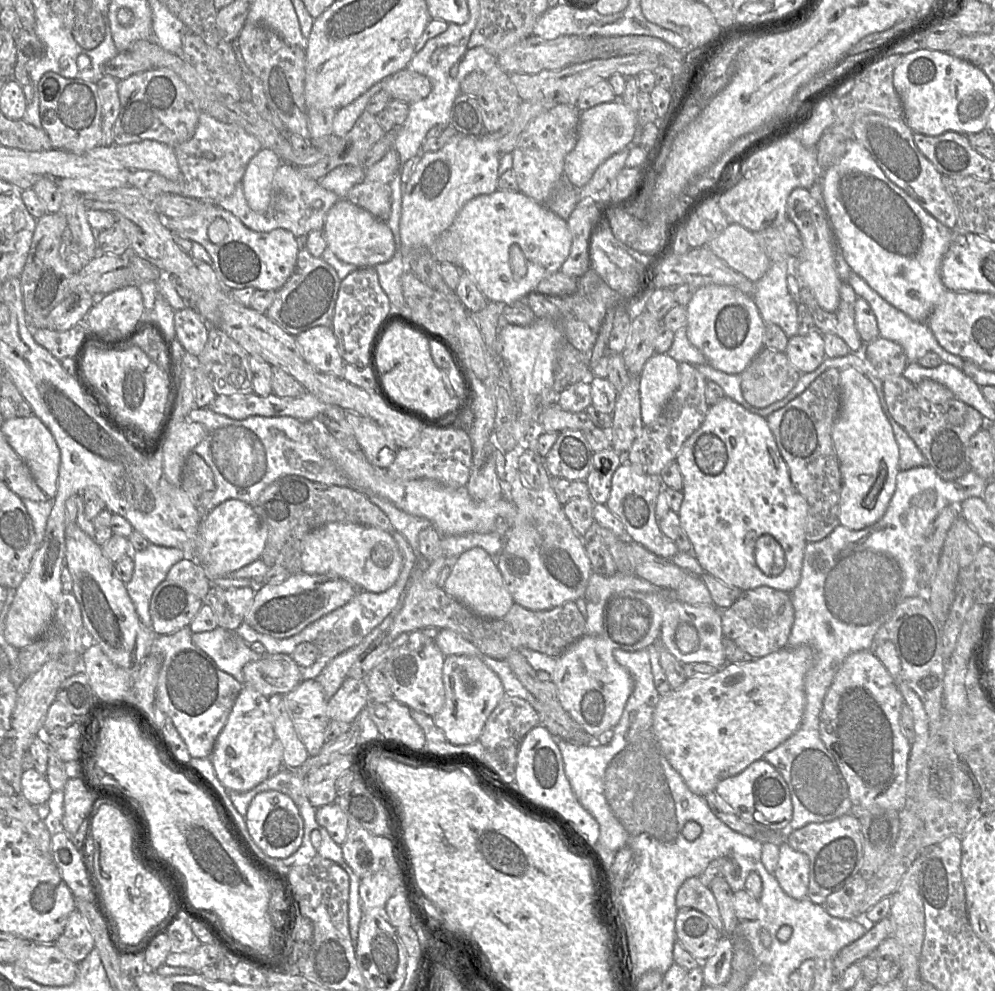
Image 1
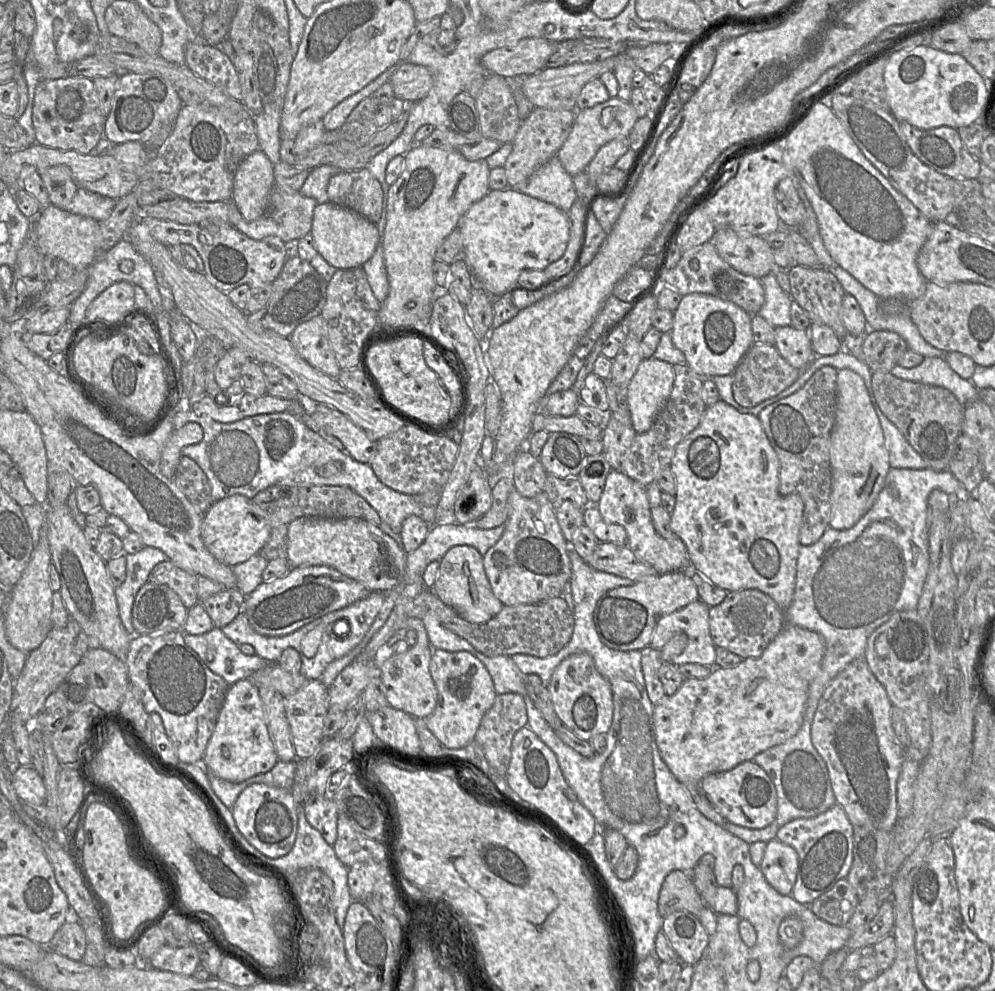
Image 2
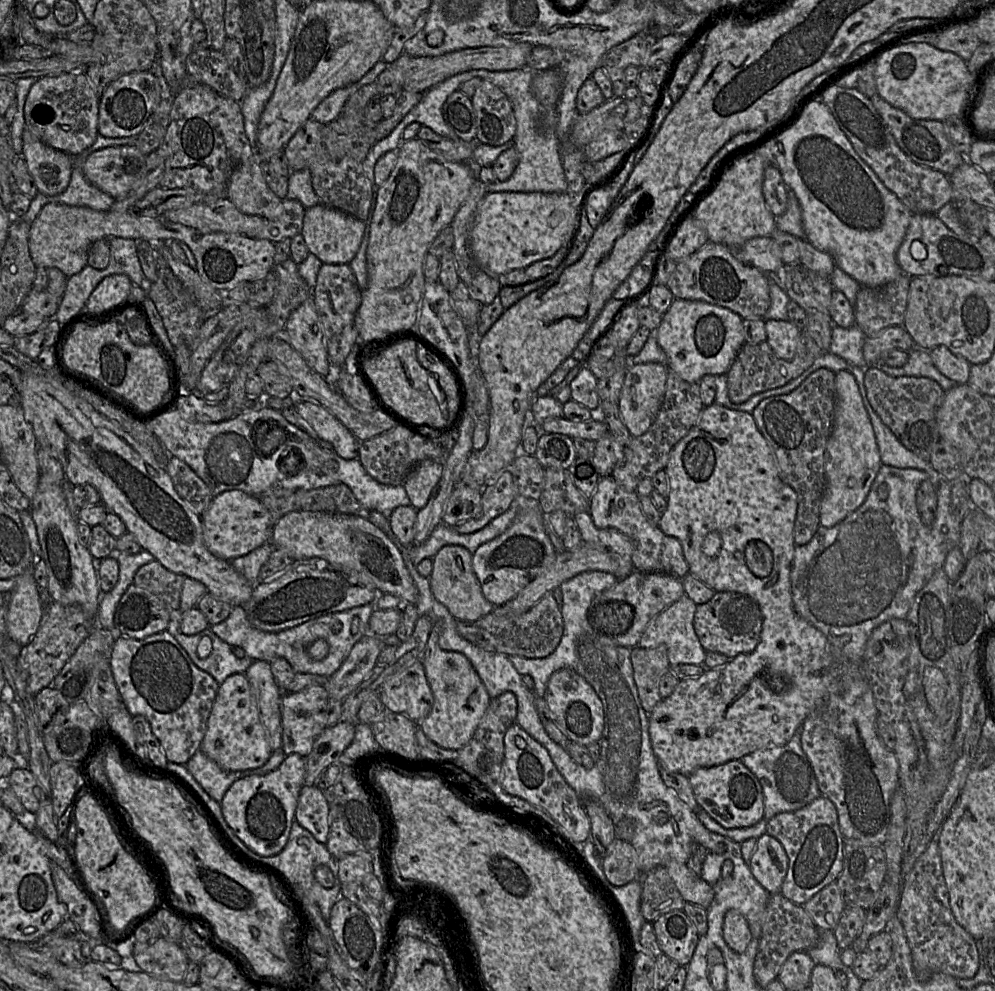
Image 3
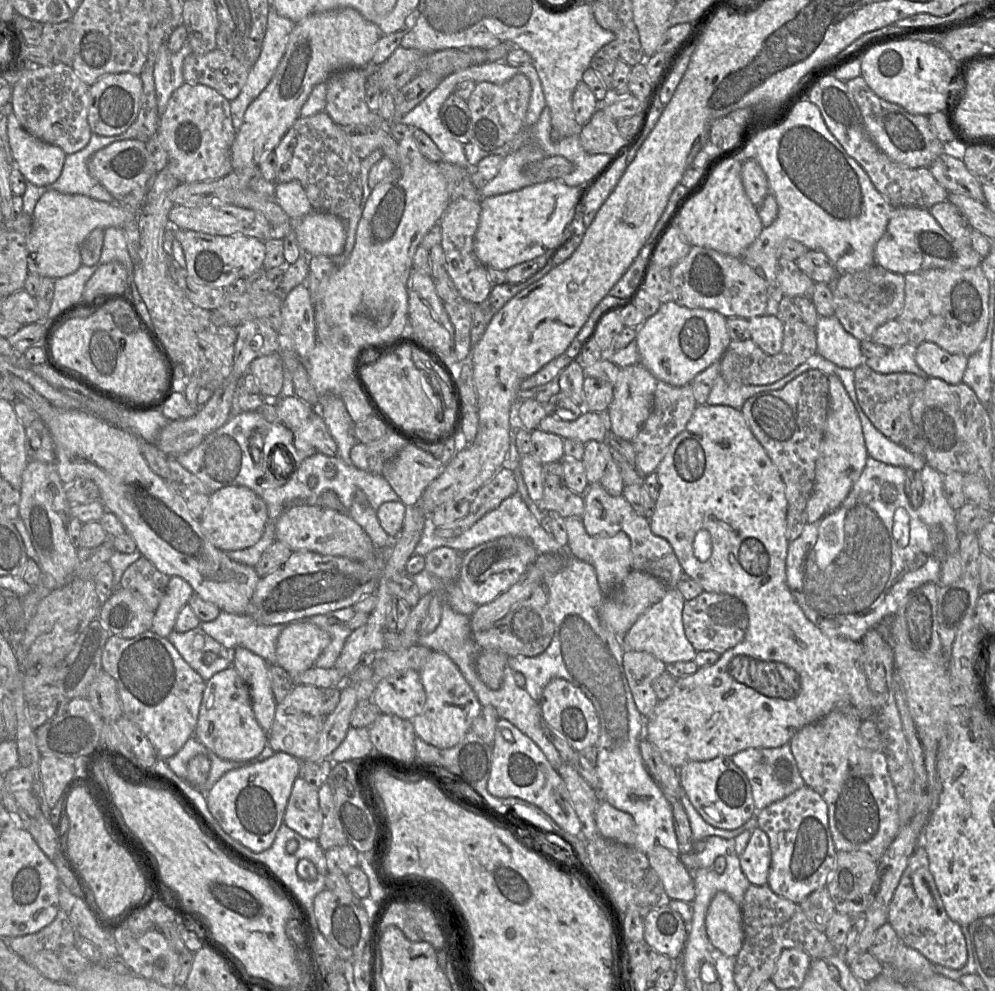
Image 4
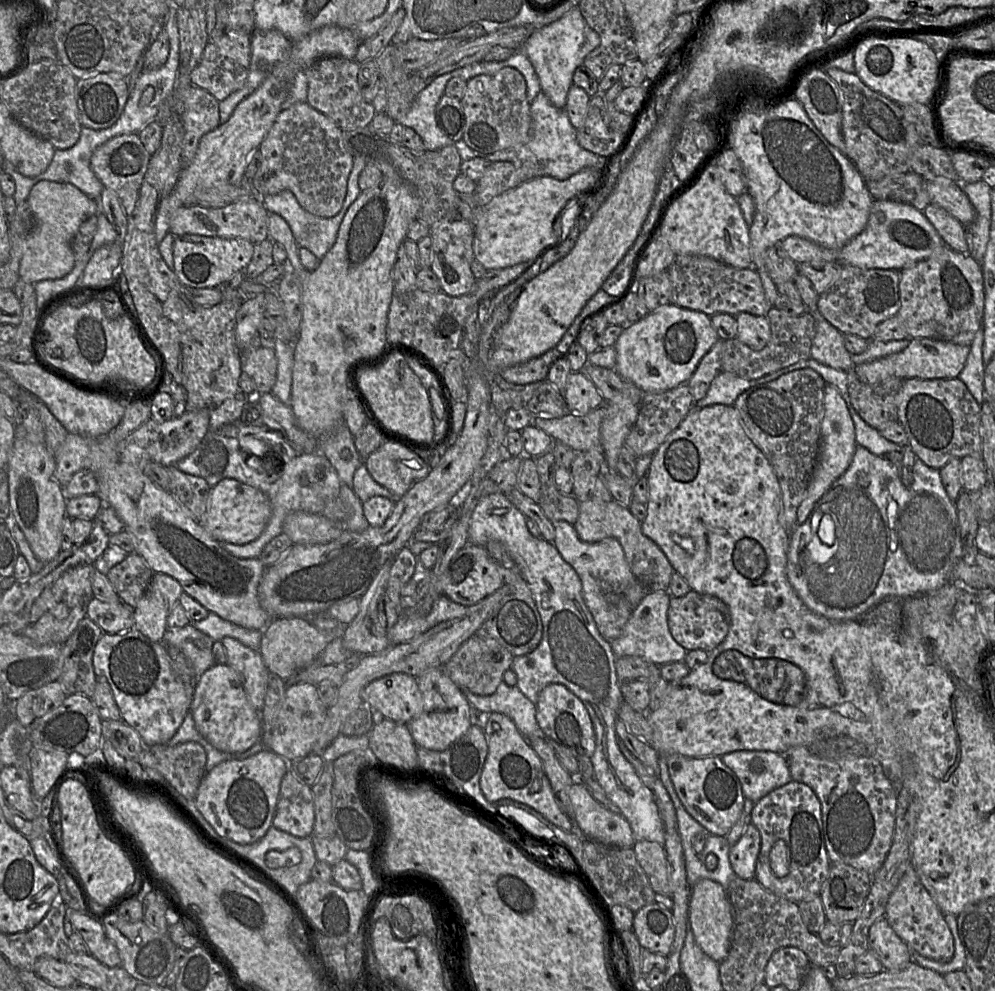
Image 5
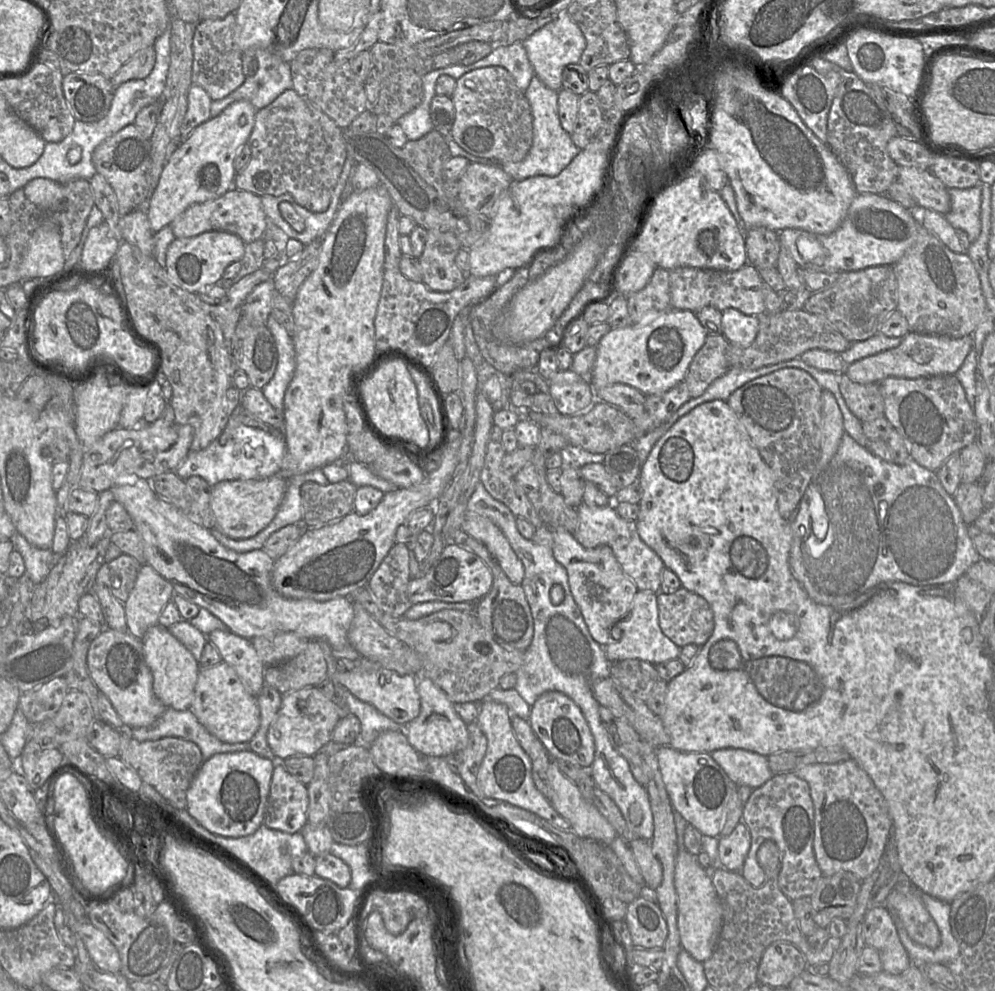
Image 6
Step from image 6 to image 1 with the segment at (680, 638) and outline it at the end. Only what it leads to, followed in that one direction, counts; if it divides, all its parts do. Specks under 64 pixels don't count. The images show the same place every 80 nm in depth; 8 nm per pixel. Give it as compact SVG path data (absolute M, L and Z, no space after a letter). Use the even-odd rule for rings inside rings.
M761 586L743 591L729 607L721 610L724 638L732 640L753 658L764 657L785 648L794 623L791 594Z

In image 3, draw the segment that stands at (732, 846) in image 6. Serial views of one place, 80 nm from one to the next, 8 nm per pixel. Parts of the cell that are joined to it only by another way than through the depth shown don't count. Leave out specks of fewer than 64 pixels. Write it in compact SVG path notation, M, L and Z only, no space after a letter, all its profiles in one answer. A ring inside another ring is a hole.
M768 833L760 836L747 865L763 888L769 893L780 893L789 861L785 849L775 837Z

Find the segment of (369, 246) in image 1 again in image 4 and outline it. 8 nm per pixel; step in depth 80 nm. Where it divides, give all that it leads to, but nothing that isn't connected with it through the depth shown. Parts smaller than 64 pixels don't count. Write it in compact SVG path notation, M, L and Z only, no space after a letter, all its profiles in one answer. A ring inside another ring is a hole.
M313 210L301 219L292 221L298 244L308 255L333 257L343 254L346 227L342 218Z

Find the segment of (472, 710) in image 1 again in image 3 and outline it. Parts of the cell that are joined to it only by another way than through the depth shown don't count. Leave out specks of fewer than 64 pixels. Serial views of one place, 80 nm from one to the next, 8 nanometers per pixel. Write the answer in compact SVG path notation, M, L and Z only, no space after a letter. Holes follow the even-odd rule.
M432 626L427 644L421 654L425 674L434 702L430 713L415 721L424 734L439 747L459 750L473 738L477 725L489 706L491 698L470 661L461 653L444 651L438 645L438 632Z

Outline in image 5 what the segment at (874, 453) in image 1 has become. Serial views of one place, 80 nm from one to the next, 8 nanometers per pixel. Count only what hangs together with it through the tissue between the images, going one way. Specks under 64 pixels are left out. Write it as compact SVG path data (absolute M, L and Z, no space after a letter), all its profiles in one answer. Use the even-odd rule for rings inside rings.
M826 384L824 390L824 416L821 424L819 452L808 489L798 508L798 525L805 522L824 493L847 470L851 464L856 446L855 427L846 403L835 386Z

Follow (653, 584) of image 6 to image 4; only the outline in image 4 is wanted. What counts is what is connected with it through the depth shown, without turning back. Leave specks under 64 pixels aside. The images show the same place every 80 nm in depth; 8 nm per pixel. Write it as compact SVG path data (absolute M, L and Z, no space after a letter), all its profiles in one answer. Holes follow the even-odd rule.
M600 483L589 485L584 497L584 512L581 516L586 532L590 536L614 536L625 533L630 539L630 563L635 571L648 573L659 579L667 588L675 588L683 569L670 543L655 535L649 520L640 516L622 496L610 495Z

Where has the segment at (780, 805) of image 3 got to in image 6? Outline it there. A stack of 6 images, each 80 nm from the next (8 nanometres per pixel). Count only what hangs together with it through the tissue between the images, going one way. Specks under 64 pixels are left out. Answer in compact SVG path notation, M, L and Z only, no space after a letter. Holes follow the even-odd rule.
M723 748L710 755L738 786L756 789L775 775L769 768L767 756L752 751Z

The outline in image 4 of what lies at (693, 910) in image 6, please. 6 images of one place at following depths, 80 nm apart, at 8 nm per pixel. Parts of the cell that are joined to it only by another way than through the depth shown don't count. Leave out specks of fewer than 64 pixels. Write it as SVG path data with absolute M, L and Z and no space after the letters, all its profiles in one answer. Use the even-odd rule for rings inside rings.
M719 891L712 898L705 916L707 936L712 945L728 957L735 957L740 951L743 939L743 921L740 906L725 892Z

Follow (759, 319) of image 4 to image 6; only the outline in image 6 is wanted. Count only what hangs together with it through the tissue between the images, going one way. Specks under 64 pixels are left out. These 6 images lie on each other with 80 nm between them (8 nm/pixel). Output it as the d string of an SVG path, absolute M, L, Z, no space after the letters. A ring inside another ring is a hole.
M734 308L725 309L721 314L721 335L728 343L741 348L750 346L758 332L758 318Z

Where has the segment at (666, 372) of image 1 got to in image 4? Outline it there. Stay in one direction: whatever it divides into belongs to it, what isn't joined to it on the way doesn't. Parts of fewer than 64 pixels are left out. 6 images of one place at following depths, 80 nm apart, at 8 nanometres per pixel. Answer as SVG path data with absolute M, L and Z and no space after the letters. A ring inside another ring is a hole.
M639 363L622 368L614 386L613 399L605 411L610 423L609 431L624 440L634 439L651 413L657 384L655 376Z

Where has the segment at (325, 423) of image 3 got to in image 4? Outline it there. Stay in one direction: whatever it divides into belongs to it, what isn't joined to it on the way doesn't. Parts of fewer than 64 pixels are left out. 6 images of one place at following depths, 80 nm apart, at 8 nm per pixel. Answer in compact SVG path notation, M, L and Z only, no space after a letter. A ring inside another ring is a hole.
M297 396L279 397L274 401L278 419L294 435L294 446L301 450L314 449L318 453L333 457L337 444L321 414Z

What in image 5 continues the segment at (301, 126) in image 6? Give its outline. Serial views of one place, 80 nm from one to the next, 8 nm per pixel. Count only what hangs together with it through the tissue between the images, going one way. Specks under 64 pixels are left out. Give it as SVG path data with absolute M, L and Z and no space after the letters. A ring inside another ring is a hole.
M297 102L275 120L258 152L261 162L251 178L258 196L290 190L299 204L319 217L332 217L342 208L354 157L348 150L343 130L307 102Z

